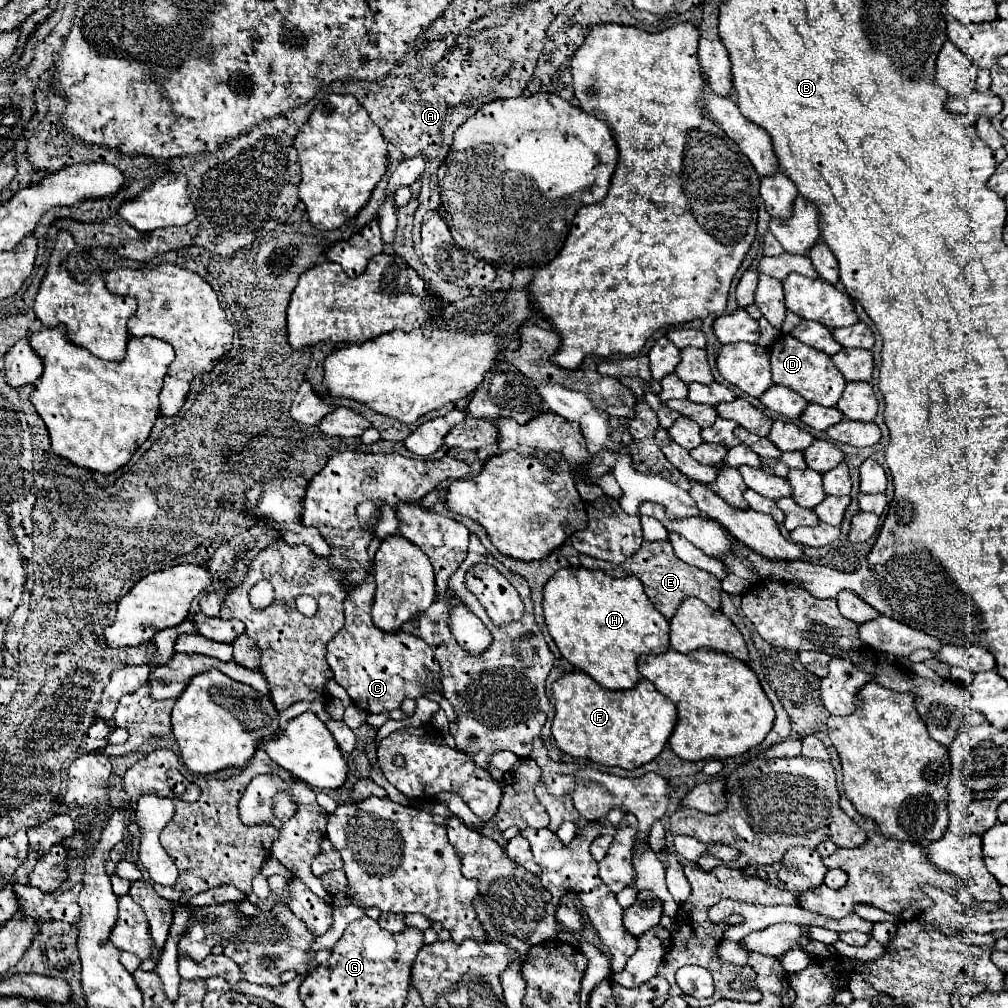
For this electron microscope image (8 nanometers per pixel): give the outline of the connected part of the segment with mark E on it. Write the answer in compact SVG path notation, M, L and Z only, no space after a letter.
M644 541L640 551L636 551L636 555L630 555L624 563L620 565L614 565L614 563L608 563L608 561L602 561L602 559L592 559L588 555L580 555L580 563L582 567L590 569L590 571L604 571L608 573L610 577L628 577L628 575L634 575L642 581L644 585L644 591L646 595L650 597L652 605L670 621L674 617L674 613L678 611L680 603L688 597L696 597L700 601L704 601L708 607L712 609L720 609L720 581L698 569L698 567L692 567L692 565L686 565L684 561L680 561L676 555L674 555L674 549L672 549L672 543L670 541Z

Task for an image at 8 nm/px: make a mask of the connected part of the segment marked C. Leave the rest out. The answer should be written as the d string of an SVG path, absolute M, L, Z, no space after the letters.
M368 575L360 585L348 589L348 595L344 599L346 623L342 631L328 643L326 651L326 661L334 673L336 683L340 683L348 691L356 707L368 713L380 713L384 709L394 711L406 697L422 697L426 693L424 685L430 685L434 691L440 691L440 683L436 679L430 681L424 671L424 667L428 667L432 675L440 673L432 649L414 635L408 635L404 631L386 633L372 623L370 605L374 589L374 575Z

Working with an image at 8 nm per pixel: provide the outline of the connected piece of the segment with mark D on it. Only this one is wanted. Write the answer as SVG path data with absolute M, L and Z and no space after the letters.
M782 335L772 347L770 347L770 363L772 363L772 381L776 385L784 385L796 393L800 393L808 403L818 403L824 407L836 407L844 387L846 379L840 375L832 359L798 339L790 335Z

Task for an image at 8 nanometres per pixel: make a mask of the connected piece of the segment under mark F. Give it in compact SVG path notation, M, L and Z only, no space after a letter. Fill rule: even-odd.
M572 671L552 685L552 695L556 701L556 715L552 721L556 747L570 757L586 757L596 763L616 765L622 769L636 769L660 755L678 719L672 701L660 695L646 679L640 679L634 689L608 691L602 689L588 673Z

